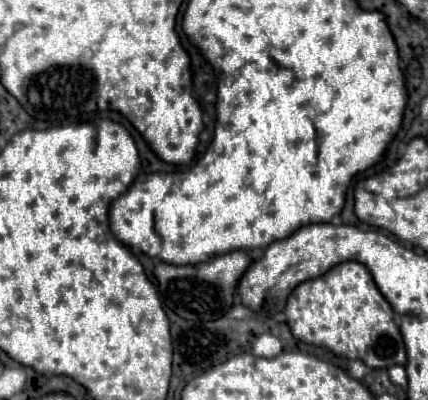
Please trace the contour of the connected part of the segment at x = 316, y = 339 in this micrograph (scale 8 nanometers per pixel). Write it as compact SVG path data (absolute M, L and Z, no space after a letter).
M342 262L326 274L300 284L288 296L284 312L292 334L306 344L326 346L334 354L358 358L368 368L406 364L406 350L394 322L394 310L380 294L368 268L360 262Z

